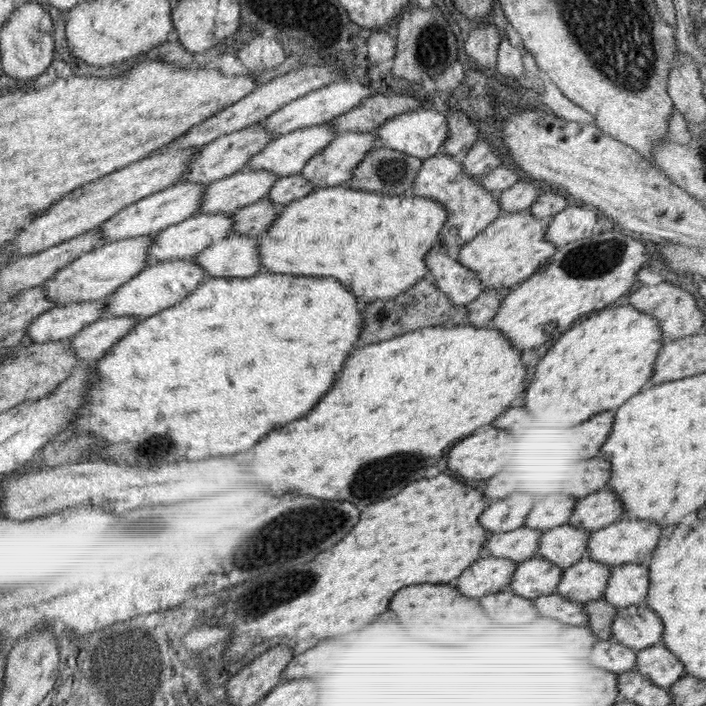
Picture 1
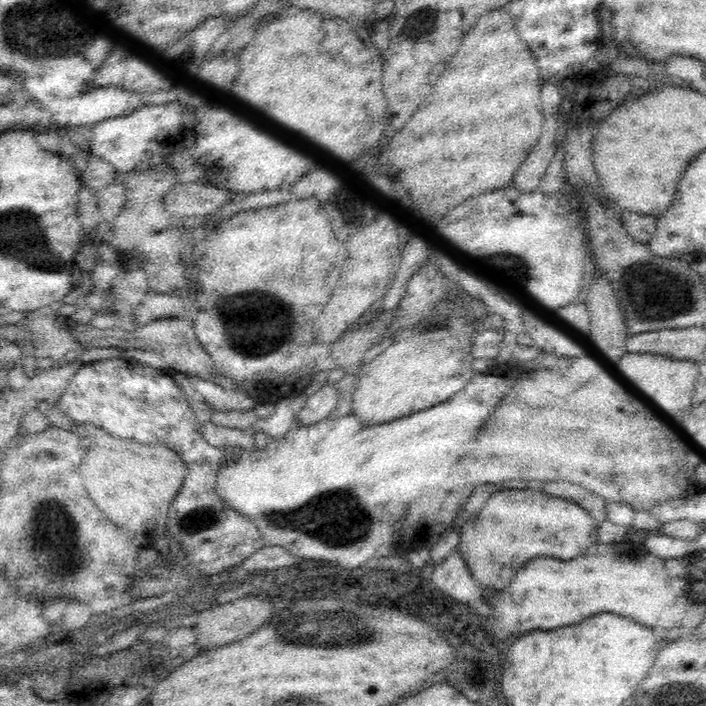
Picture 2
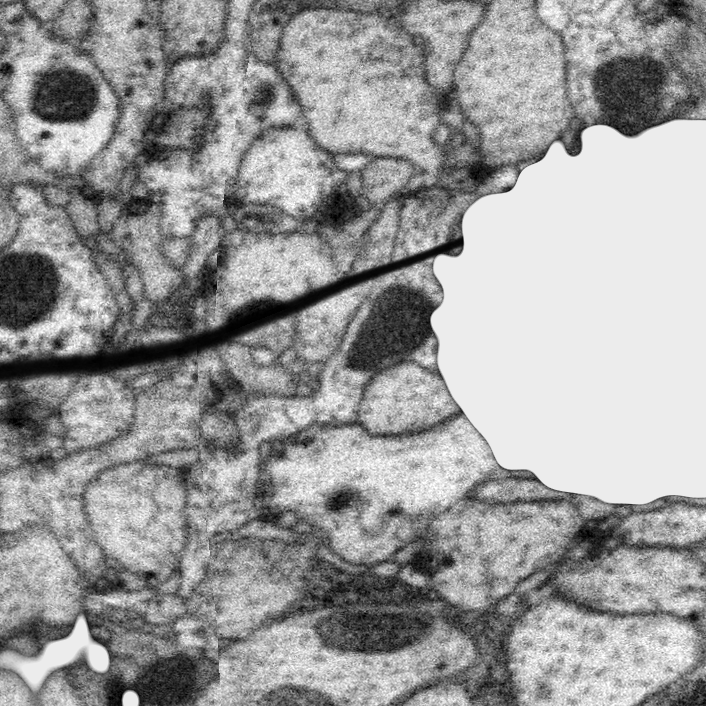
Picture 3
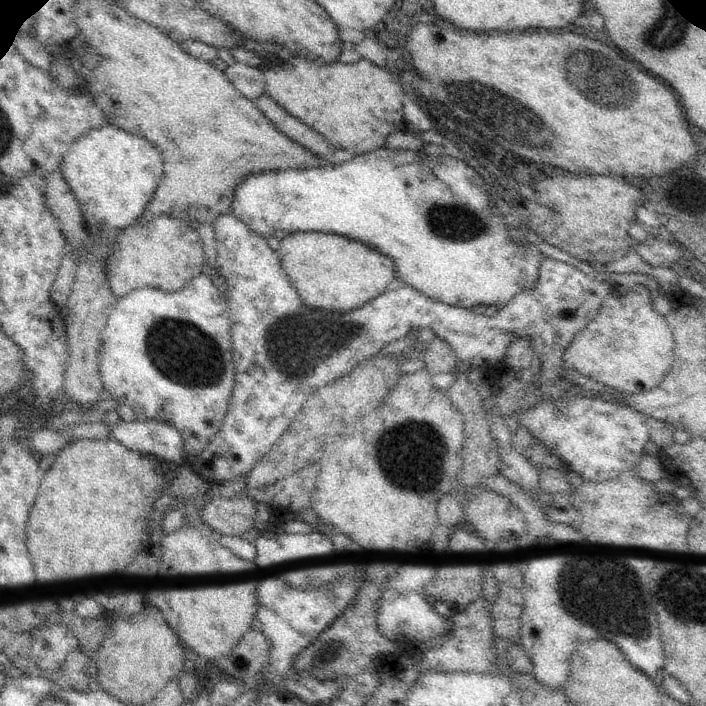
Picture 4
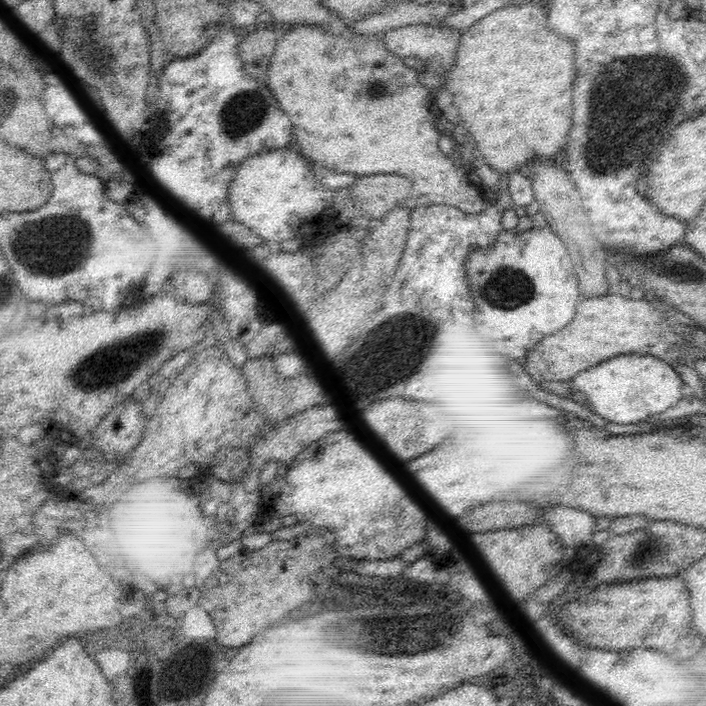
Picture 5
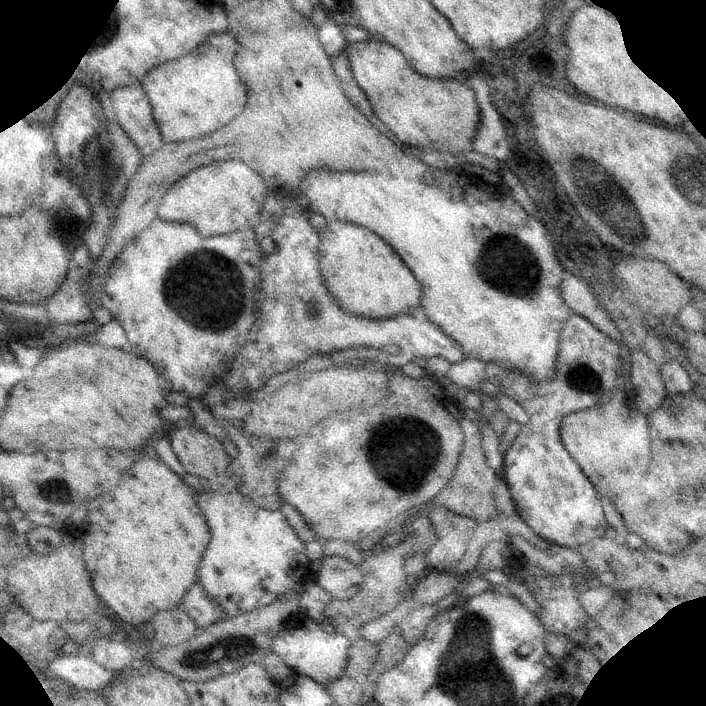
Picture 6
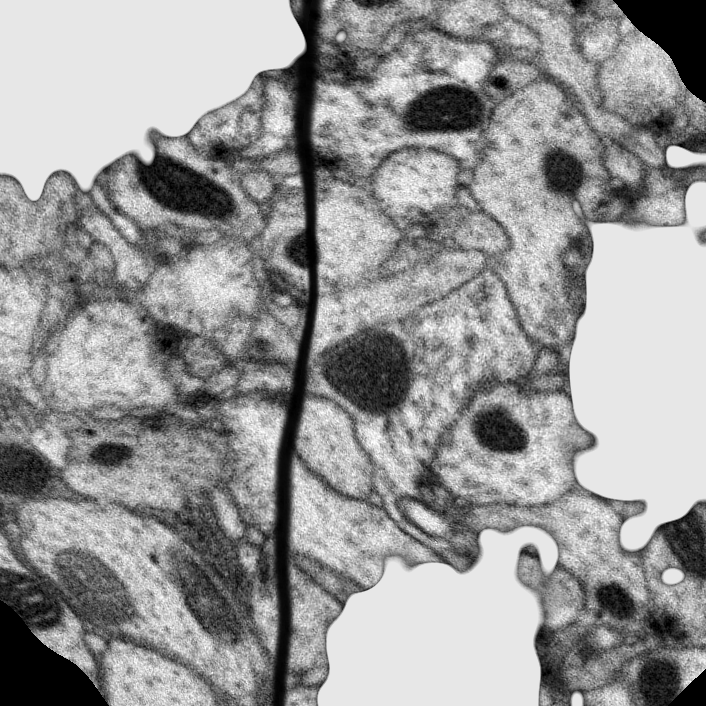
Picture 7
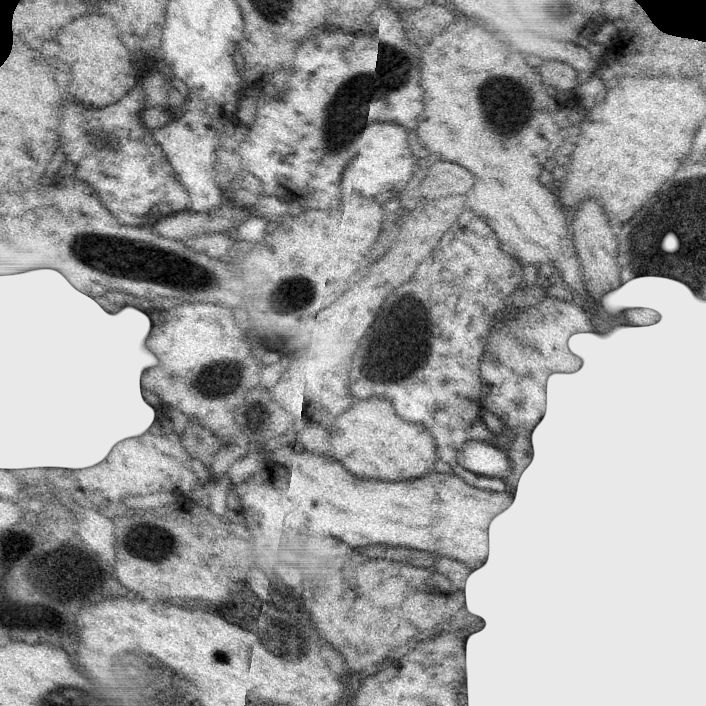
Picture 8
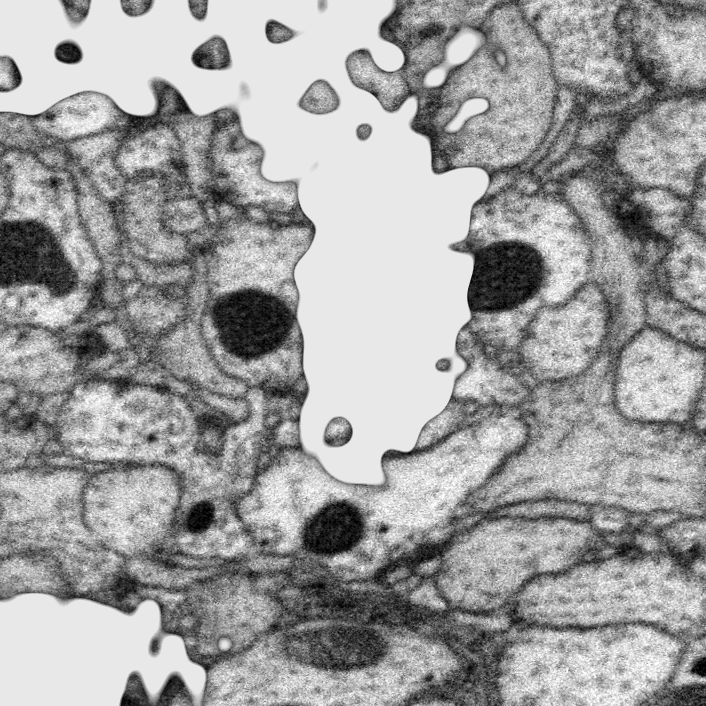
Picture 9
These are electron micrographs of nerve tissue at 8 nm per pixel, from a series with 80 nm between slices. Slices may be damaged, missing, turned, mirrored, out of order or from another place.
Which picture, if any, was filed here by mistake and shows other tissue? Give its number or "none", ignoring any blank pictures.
1

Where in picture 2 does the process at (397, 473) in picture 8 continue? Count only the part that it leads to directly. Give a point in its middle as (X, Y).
(417, 373)

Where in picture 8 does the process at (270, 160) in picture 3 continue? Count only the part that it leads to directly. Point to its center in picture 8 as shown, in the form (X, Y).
(376, 162)

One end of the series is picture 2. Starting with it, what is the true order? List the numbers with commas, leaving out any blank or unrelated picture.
2, 6, 9, 4, 3, 5, 7, 8

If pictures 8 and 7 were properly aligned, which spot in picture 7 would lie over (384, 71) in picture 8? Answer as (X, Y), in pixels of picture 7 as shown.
(458, 114)

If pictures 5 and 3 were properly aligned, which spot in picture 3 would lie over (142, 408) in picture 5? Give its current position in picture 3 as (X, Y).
(120, 394)

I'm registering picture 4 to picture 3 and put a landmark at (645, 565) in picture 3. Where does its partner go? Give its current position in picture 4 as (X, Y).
(243, 2)

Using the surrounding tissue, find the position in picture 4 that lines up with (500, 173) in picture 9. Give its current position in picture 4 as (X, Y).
(134, 444)

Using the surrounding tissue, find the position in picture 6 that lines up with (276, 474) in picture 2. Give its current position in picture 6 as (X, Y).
(507, 347)

